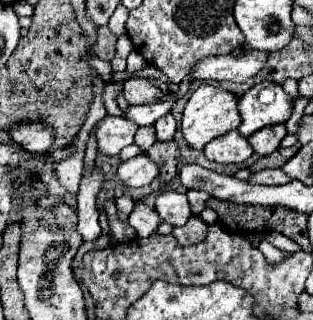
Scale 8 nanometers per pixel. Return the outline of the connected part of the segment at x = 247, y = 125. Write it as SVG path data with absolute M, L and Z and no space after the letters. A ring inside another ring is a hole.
M264 81L238 99L238 111L242 117L238 131L242 137L250 137L262 127L286 123L292 115L292 97L286 95L278 83Z

